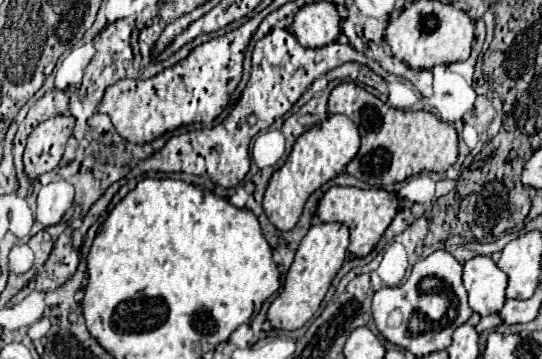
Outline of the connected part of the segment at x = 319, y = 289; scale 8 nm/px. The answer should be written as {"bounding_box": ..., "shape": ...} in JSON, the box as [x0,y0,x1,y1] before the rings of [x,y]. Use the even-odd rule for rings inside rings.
{"bounding_box":[267,224,349,330],"shape":[[[315,224],[309,228],[305,238],[299,244],[295,260],[287,272],[283,292],[271,302],[267,320],[277,330],[297,330],[305,326],[313,314],[319,310],[321,300],[325,298],[335,274],[341,270],[349,246],[349,230],[343,224]]]}

